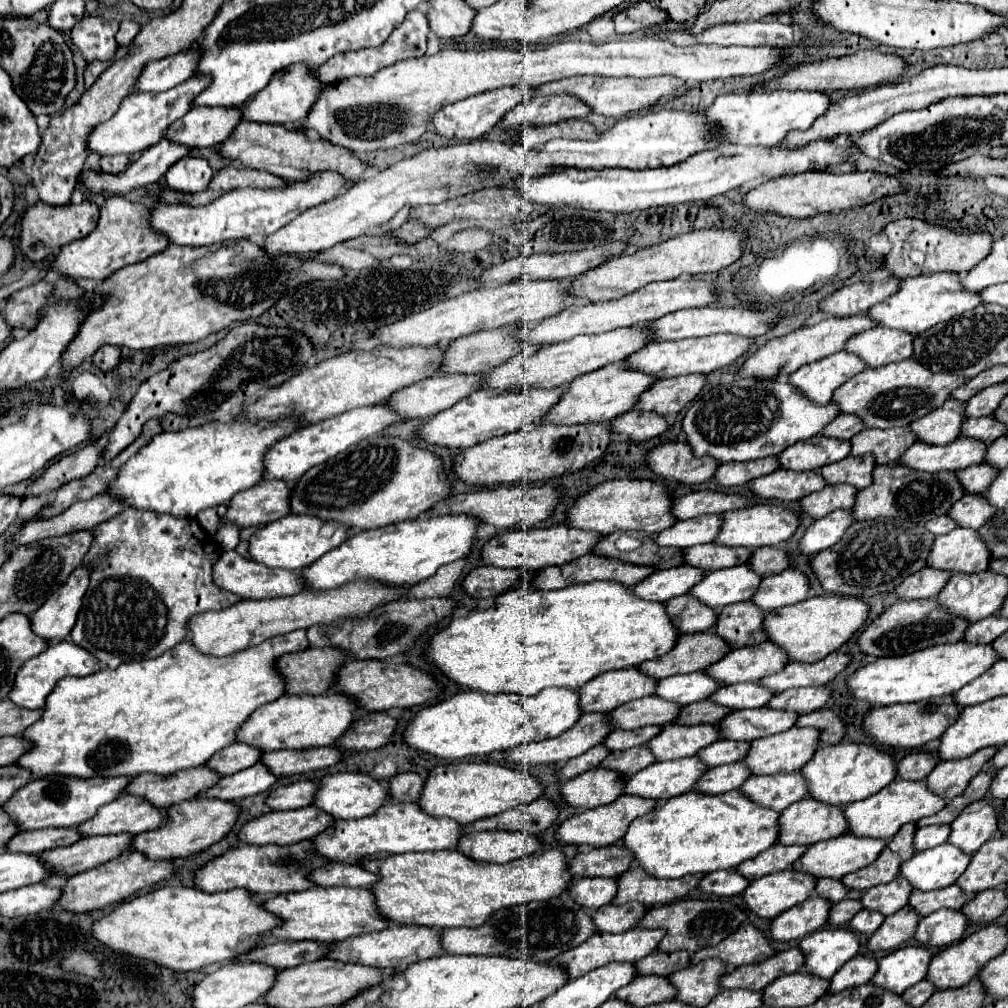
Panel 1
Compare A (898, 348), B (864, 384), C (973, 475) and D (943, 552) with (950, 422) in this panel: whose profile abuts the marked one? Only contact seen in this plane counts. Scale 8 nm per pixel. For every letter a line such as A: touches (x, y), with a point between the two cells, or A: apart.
A: apart
B: touches (929, 412)
C: apart
D: apart

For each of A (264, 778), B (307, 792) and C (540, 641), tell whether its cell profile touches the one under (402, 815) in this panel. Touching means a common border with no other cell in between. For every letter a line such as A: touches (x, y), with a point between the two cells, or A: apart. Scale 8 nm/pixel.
A: apart
B: apart
C: apart

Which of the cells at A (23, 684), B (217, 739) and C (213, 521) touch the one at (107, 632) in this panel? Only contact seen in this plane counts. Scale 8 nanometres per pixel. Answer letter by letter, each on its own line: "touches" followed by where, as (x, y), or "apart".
A: touches (87, 651)
B: touches (144, 659)
C: touches (203, 528)

